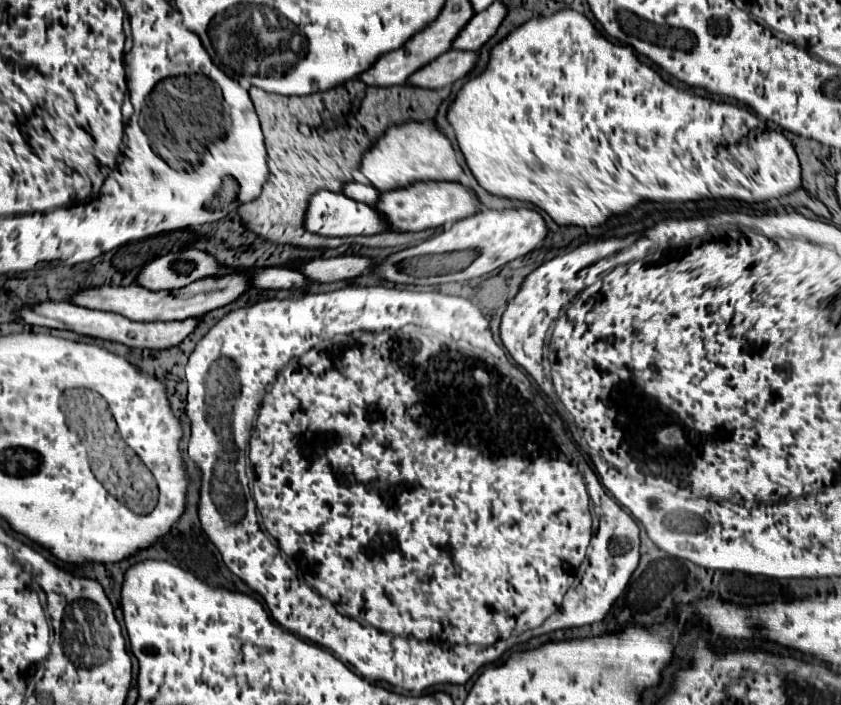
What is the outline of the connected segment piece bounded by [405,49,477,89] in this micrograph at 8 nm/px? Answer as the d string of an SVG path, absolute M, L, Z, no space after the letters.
M451 49L439 55L439 59L427 63L427 67L415 71L415 75L407 79L405 85L423 87L423 89L451 87L457 79L463 79L475 67L475 61L477 61L477 51Z

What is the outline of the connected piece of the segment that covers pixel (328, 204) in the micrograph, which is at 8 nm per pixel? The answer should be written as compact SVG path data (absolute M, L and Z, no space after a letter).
M319 191L311 197L311 203L307 207L305 223L307 231L323 235L323 237L351 237L351 235L375 235L381 231L387 231L385 219L369 205L357 203L353 199L347 199L345 195L331 193L331 191Z

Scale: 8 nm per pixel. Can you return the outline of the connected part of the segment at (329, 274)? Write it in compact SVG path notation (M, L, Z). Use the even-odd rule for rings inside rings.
M343 255L335 259L313 259L305 263L299 271L307 275L313 283L333 283L333 281L345 281L355 279L369 271L373 259L357 257L357 255Z

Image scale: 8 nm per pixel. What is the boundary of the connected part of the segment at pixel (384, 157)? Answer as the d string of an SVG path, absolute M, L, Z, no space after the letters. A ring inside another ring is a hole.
M419 121L403 123L391 127L365 155L359 171L367 177L367 181L377 191L391 191L409 187L415 181L453 181L463 183L463 169L457 161L457 153L451 141L437 131L437 127L429 127Z

